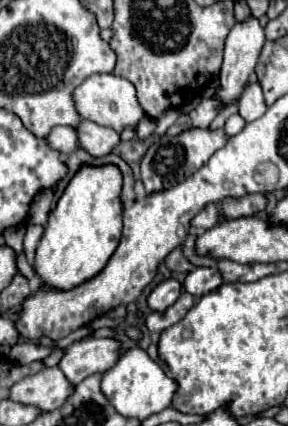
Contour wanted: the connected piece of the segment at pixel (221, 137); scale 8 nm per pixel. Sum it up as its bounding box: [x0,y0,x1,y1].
[140,127,228,193]

